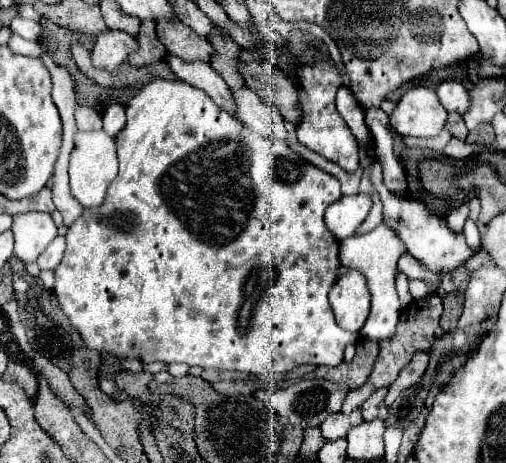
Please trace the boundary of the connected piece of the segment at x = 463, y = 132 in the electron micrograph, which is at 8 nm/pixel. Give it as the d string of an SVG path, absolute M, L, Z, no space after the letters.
M450 113L450 115L448 115L446 129L448 129L454 137L458 137L458 139L462 139L462 141L464 141L468 135L466 123L464 123L462 115L458 115L458 113Z

